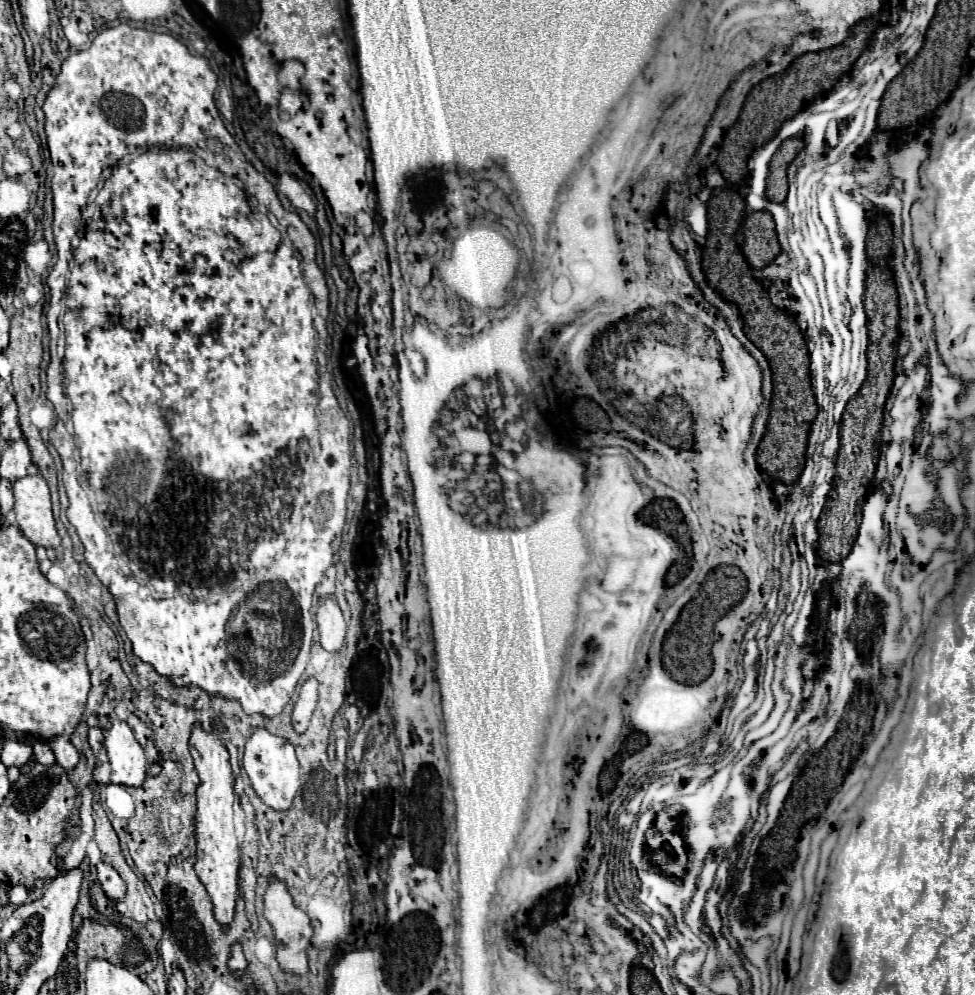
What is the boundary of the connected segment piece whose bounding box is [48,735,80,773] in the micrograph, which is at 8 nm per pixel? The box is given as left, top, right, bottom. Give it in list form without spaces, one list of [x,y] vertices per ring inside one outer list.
[[[58,735],[58,737],[52,737],[52,739],[48,741],[48,745],[50,745],[50,749],[52,749],[54,755],[56,755],[56,763],[58,763],[62,769],[66,769],[66,773],[70,773],[70,771],[78,765],[80,755],[78,755],[78,749],[70,743],[70,739]]]

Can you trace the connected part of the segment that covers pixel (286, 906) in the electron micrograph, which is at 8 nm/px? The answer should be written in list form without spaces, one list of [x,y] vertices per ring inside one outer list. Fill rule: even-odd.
[[[270,877],[266,895],[264,895],[264,917],[272,923],[274,931],[276,931],[276,943],[278,943],[278,963],[284,971],[292,971],[298,975],[306,975],[308,971],[308,945],[310,945],[310,937],[312,937],[312,923],[310,917],[294,905],[294,899],[286,887],[286,883],[278,877]]]

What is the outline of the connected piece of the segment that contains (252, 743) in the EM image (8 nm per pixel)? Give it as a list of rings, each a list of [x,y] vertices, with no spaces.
[[[256,727],[252,737],[246,743],[242,767],[248,773],[254,791],[260,795],[260,799],[266,805],[278,811],[284,811],[292,805],[292,799],[300,787],[300,767],[298,767],[298,759],[294,753],[294,745],[288,739],[272,735],[264,727]]]

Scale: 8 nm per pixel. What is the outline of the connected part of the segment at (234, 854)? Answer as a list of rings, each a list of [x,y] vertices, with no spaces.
[[[216,719],[210,729],[204,729],[200,723],[194,725],[190,735],[190,753],[194,757],[194,765],[200,777],[198,795],[198,811],[196,811],[196,875],[206,887],[214,903],[214,915],[218,923],[228,925],[234,917],[236,905],[236,881],[238,881],[238,865],[240,865],[240,847],[234,831],[234,811],[232,803],[234,795],[234,775],[230,769],[230,753],[226,743],[222,741],[222,733],[226,727],[220,719]]]

